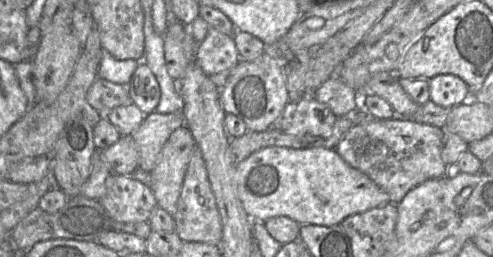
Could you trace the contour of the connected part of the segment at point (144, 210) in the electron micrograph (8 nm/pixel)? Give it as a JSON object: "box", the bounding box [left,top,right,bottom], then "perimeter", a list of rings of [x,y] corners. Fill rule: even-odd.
{"box":[99,174,158,223],"perimeter":[[[112,174],[106,182],[106,193],[99,200],[114,221],[123,223],[148,222],[158,206],[151,187],[132,175]]]}

